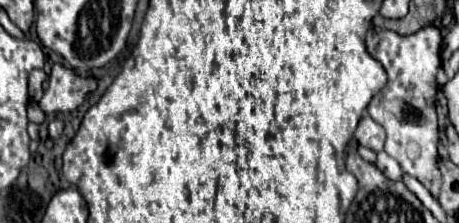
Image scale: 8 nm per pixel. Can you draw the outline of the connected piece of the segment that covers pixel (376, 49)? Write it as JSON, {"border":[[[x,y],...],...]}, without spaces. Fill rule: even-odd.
{"border":[[[433,24],[423,26],[423,30],[409,36],[401,36],[379,26],[373,26],[367,32],[367,50],[383,64],[389,76],[385,88],[369,102],[367,112],[387,132],[385,152],[401,164],[405,174],[417,178],[433,198],[439,196],[441,188],[441,174],[437,166],[439,126],[435,112],[435,76],[441,66],[441,40],[441,30]]]}

